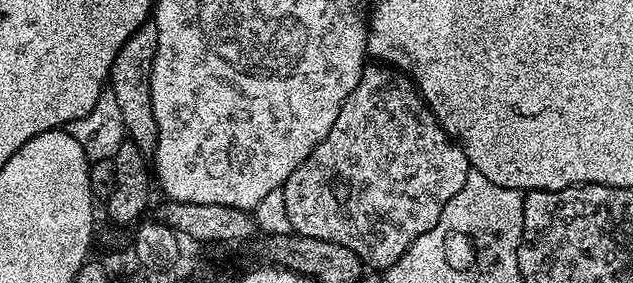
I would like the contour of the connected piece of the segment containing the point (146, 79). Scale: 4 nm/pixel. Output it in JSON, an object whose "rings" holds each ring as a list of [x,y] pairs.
{"rings":[[[152,20],[136,28],[128,40],[124,40],[124,48],[112,60],[108,89],[116,96],[116,105],[120,107],[120,116],[124,120],[126,138],[134,142],[144,152],[152,152],[156,148],[158,129],[156,116],[152,112],[152,64],[156,60],[156,44],[158,33]]]}

